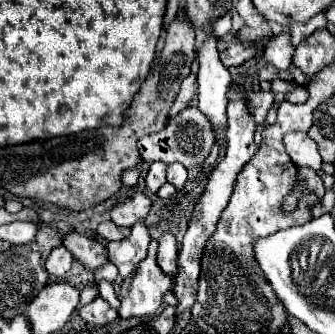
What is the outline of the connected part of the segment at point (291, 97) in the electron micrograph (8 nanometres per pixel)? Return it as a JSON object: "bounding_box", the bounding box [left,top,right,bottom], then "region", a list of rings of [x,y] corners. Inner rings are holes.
{"bounding_box":[286,83,308,103],"region":[[[296,83],[296,89],[294,91],[288,91],[286,93],[286,101],[290,101],[290,103],[302,103],[306,99],[308,99],[306,85],[300,85],[300,83]]]}

